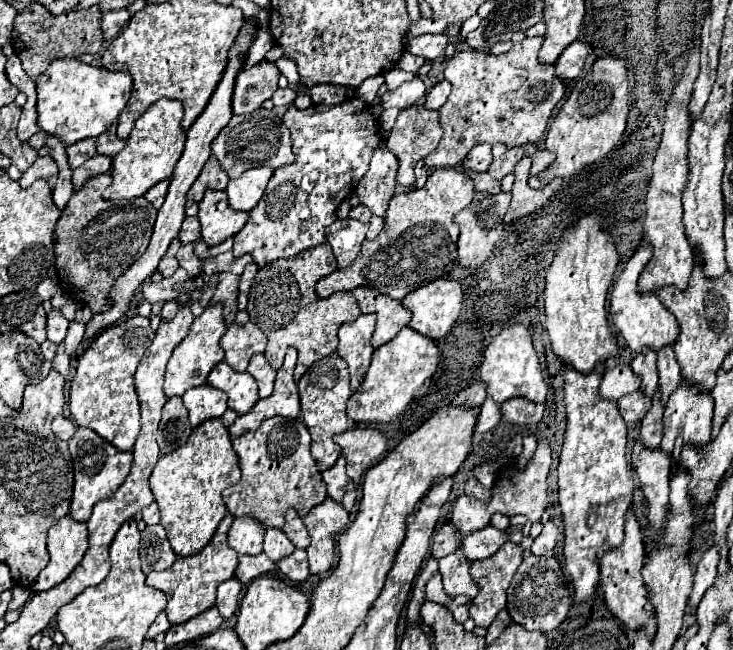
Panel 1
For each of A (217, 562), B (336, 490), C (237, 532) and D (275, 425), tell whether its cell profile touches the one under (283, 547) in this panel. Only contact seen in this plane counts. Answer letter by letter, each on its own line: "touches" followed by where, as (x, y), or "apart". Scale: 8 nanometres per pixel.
A: apart
B: apart
C: touches (263, 539)
D: touches (273, 528)

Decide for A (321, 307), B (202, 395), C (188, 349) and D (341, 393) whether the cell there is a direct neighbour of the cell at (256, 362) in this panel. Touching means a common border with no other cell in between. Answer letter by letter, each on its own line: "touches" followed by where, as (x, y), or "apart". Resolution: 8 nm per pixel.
A: touches (268, 362)
B: apart
C: apart
D: apart

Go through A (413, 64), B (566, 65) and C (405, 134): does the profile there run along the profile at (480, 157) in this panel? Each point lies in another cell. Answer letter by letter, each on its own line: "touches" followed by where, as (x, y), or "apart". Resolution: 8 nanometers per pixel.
A: apart
B: apart
C: apart

